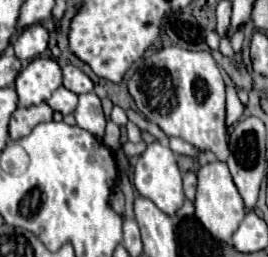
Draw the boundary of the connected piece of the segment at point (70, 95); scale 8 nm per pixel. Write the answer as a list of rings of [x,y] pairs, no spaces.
[[[61,85],[61,87],[49,97],[47,105],[49,105],[53,111],[59,111],[61,115],[69,115],[69,113],[73,113],[75,107],[77,107],[77,95]]]

